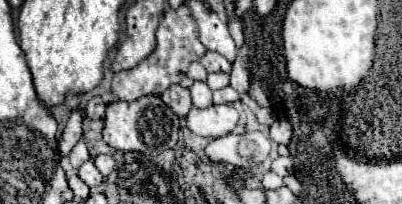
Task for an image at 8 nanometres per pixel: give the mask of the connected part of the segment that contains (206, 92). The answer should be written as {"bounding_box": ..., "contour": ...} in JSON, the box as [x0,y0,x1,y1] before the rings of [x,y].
{"bounding_box":[191,81,213,107],"contour":[[[195,81],[191,87],[191,97],[193,97],[193,105],[195,107],[209,107],[213,101],[211,101],[211,89],[207,87],[207,83],[203,81]]]}

